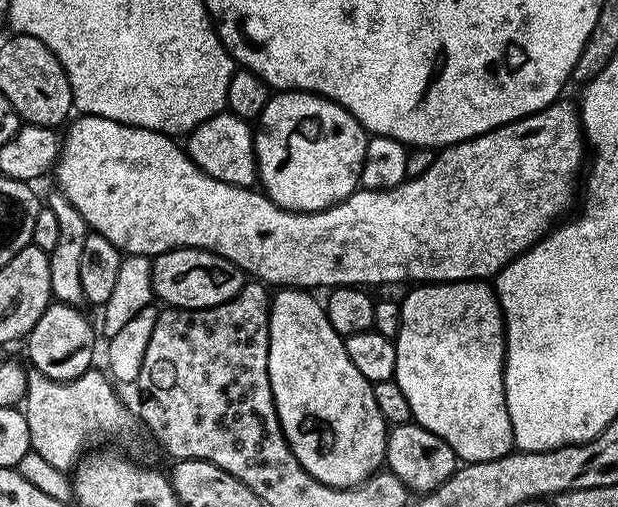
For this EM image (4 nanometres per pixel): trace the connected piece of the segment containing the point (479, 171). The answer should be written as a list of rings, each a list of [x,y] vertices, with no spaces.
[[[559,99],[539,113],[521,117],[519,121],[501,125],[490,133],[481,133],[479,137],[445,146],[435,156],[432,167],[428,167],[428,171],[424,171],[424,175],[409,178],[404,183],[400,183],[400,187],[392,187],[388,191],[359,188],[350,197],[345,197],[339,205],[333,205],[315,213],[293,213],[287,209],[281,209],[276,203],[272,203],[269,197],[257,188],[245,189],[228,183],[220,183],[220,179],[212,179],[212,175],[208,175],[202,169],[194,166],[185,148],[179,142],[177,145],[174,142],[177,140],[173,136],[89,115],[75,116],[69,125],[70,130],[67,131],[66,137],[64,133],[61,138],[62,152],[58,154],[58,164],[52,170],[52,177],[58,180],[57,192],[64,194],[68,203],[72,203],[72,207],[76,207],[76,211],[80,211],[80,215],[84,215],[84,223],[90,230],[104,235],[104,239],[108,239],[108,243],[121,249],[123,254],[153,259],[159,257],[161,253],[166,253],[169,249],[207,249],[209,253],[215,253],[232,263],[236,263],[236,267],[240,267],[243,274],[249,275],[267,286],[289,287],[303,291],[319,291],[318,289],[324,288],[325,285],[330,285],[329,287],[343,285],[371,287],[370,285],[398,285],[401,281],[441,283],[443,281],[493,279],[512,259],[516,259],[521,253],[533,249],[539,237],[544,237],[551,232],[552,226],[563,216],[561,213],[569,207],[570,196],[574,193],[574,184],[578,181],[578,172],[581,169],[583,172],[584,169],[584,161],[582,165],[582,149],[584,150],[582,118],[575,106],[573,109],[566,102],[566,99]]]

